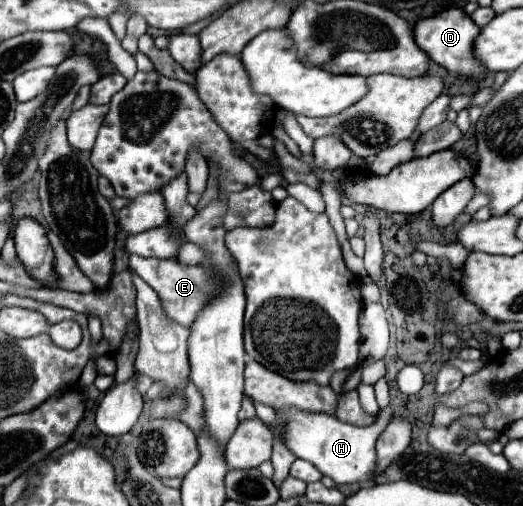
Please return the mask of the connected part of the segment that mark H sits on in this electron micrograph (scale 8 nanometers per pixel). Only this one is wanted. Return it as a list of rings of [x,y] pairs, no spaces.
[[[392,405],[380,409],[380,417],[370,427],[356,427],[348,425],[336,415],[320,415],[320,413],[306,413],[306,411],[276,411],[274,419],[274,435],[284,439],[284,445],[300,459],[310,461],[322,475],[332,477],[336,483],[368,483],[374,467],[376,467],[376,439],[384,431],[390,421]]]

